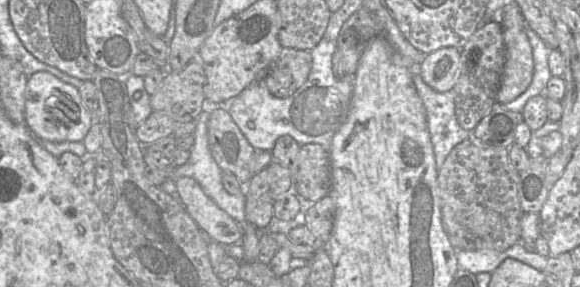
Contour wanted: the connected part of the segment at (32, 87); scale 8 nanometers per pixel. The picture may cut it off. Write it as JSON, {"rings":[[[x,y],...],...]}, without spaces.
{"rings":[[[43,71],[28,76],[24,122],[35,137],[52,142],[83,141],[93,121],[77,88]]]}

